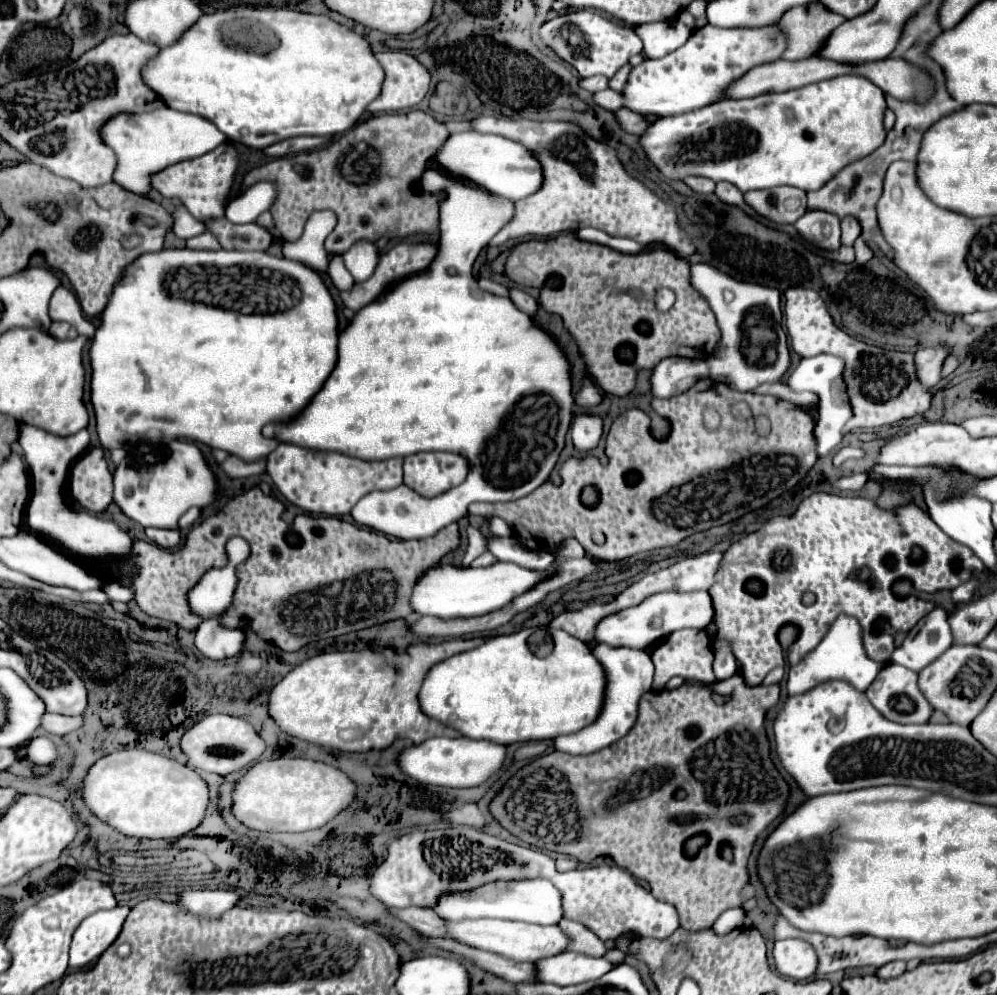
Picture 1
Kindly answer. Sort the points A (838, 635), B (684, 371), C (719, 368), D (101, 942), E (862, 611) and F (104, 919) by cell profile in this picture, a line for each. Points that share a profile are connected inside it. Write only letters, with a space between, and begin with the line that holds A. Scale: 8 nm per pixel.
A
B
C
D F
E

